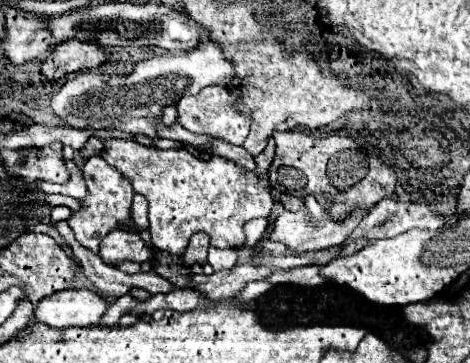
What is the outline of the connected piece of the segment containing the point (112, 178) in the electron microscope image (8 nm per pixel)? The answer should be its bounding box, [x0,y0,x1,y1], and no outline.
[67,155,135,254]

